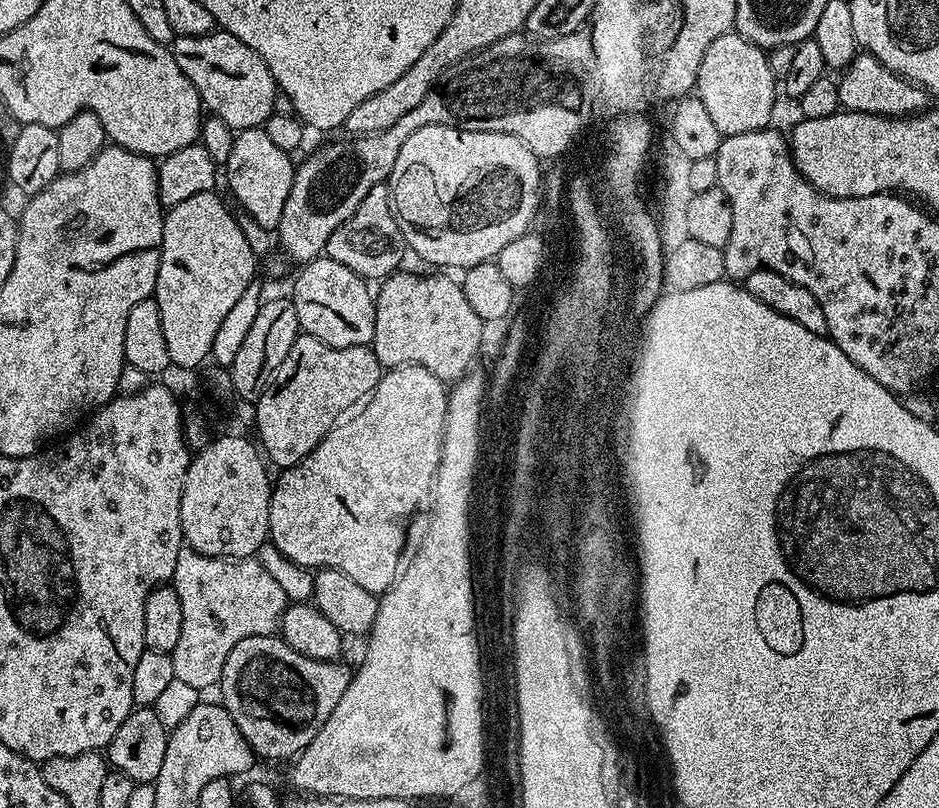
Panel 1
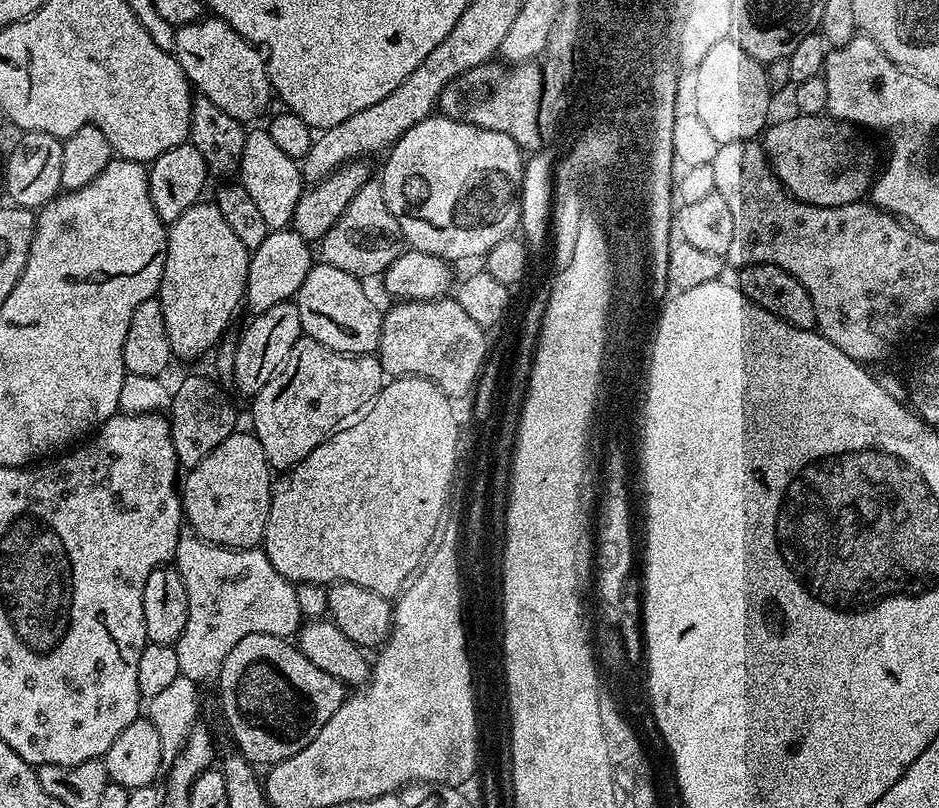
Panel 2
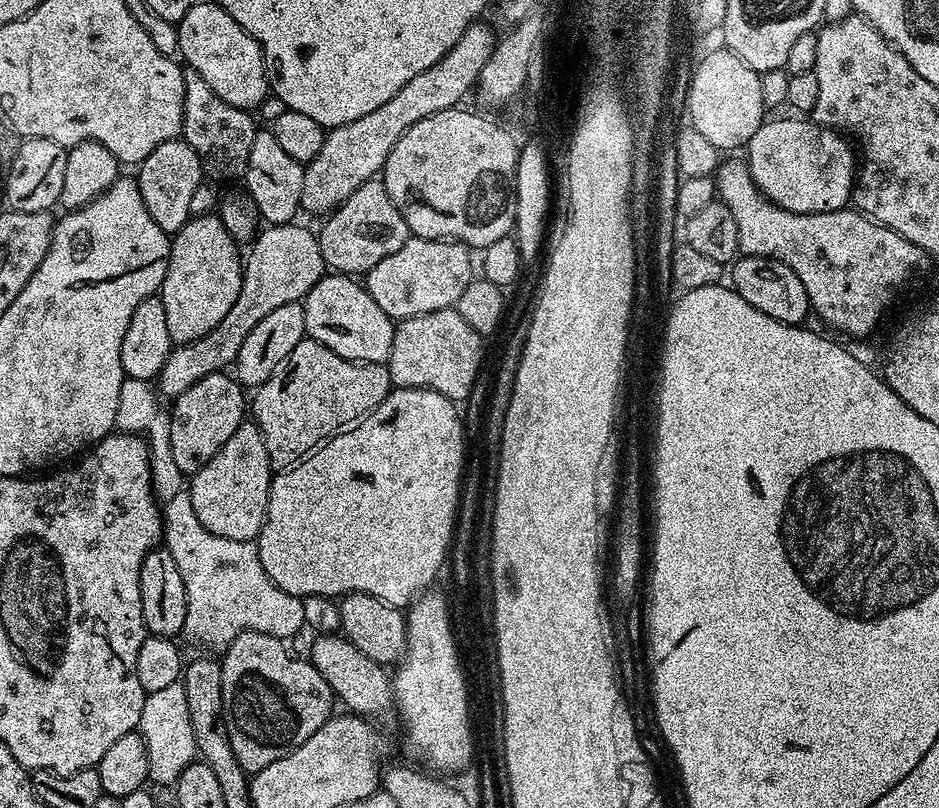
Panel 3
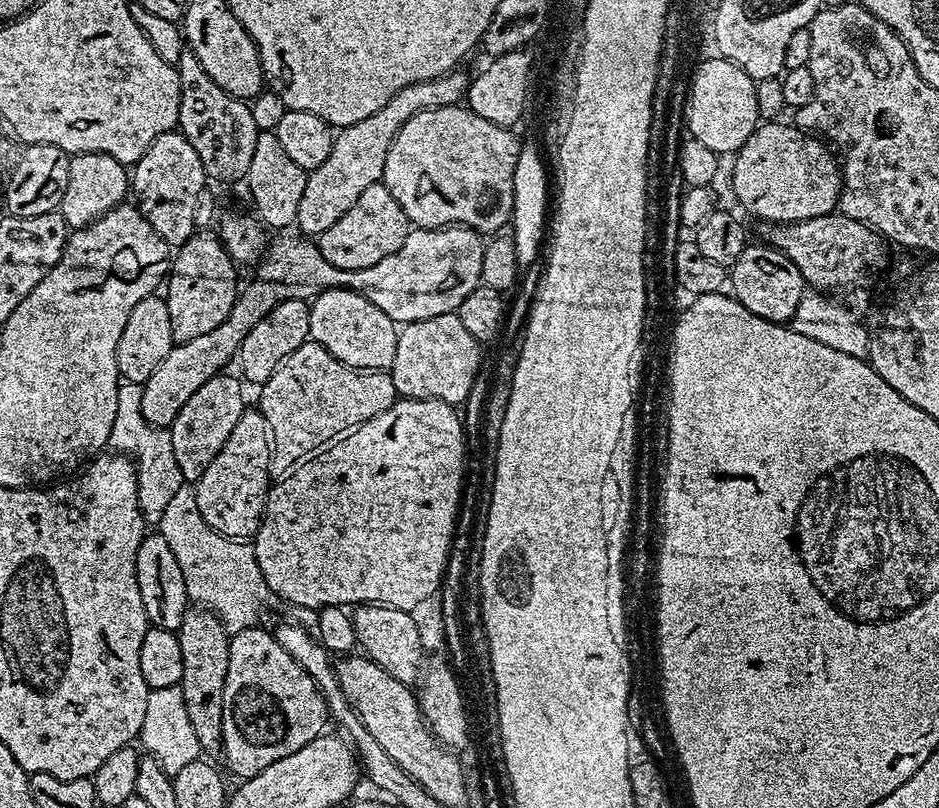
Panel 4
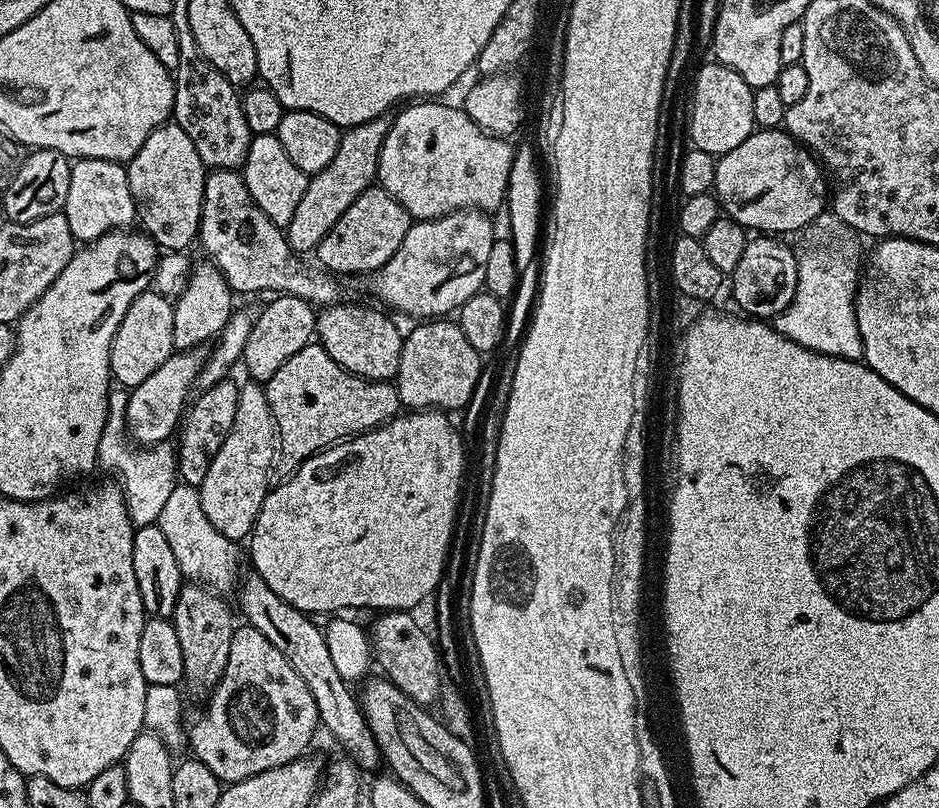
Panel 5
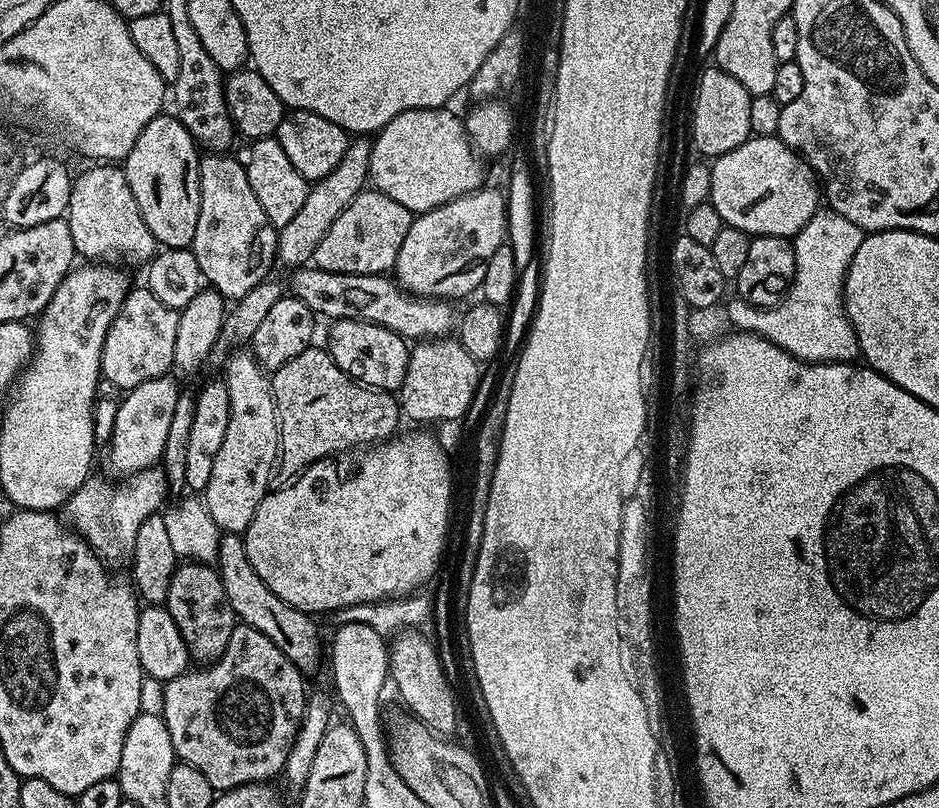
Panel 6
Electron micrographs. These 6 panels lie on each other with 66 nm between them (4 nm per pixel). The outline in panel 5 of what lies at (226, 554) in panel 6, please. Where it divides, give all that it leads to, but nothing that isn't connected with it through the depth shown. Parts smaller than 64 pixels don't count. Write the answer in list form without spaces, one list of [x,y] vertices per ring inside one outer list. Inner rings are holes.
[[[249,574],[244,580],[244,585],[240,588],[240,608],[244,611],[244,616],[251,627],[257,628],[298,670],[298,678],[306,682],[310,694],[314,698],[314,706],[320,715],[320,724],[344,747],[343,752],[357,768],[365,773],[375,773],[376,767],[381,767],[382,757],[380,747],[376,744],[376,739],[372,736],[370,726],[366,722],[364,713],[360,707],[360,701],[355,691],[351,692],[349,681],[338,674],[338,669],[334,667],[334,661],[330,659],[330,649],[326,647],[324,629],[318,623],[315,624],[313,617],[306,612],[300,612],[294,606],[290,606],[266,582],[261,576]]]

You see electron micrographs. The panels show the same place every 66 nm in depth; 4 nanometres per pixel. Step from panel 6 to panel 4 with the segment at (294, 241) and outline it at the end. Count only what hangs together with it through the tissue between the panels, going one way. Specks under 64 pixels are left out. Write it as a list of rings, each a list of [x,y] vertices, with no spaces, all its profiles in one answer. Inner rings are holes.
[[[453,70],[436,80],[427,80],[406,86],[382,106],[382,110],[374,110],[370,118],[362,118],[362,122],[354,122],[350,126],[339,129],[333,135],[330,154],[314,171],[308,173],[306,178],[306,190],[302,190],[302,202],[298,202],[298,214],[295,227],[305,237],[319,238],[366,190],[366,186],[374,186],[384,179],[384,167],[386,166],[386,154],[390,142],[402,130],[406,122],[419,112],[426,110],[438,110],[442,106],[460,104],[465,99],[470,83],[469,73]]]

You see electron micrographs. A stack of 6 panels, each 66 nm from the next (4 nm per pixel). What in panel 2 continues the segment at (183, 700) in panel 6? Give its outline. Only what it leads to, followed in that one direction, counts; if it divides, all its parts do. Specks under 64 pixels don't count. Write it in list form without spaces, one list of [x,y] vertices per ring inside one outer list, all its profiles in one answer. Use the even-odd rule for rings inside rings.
[[[258,633],[242,638],[226,656],[218,673],[220,682],[220,704],[228,719],[228,728],[236,739],[235,747],[254,766],[271,766],[298,754],[334,718],[334,710],[342,706],[346,699],[346,685],[338,678],[318,670],[310,658],[300,652],[299,647],[284,648],[285,641],[278,636]]]

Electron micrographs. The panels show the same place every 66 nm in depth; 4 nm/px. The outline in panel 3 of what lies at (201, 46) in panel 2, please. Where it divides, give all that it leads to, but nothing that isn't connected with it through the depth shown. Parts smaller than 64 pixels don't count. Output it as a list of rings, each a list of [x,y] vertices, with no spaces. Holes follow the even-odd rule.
[[[215,2],[193,3],[192,8],[186,10],[186,18],[176,25],[176,33],[179,59],[200,74],[222,102],[245,110],[259,109],[270,92],[268,73],[264,71],[264,49],[226,14],[226,10],[222,10],[222,6]]]

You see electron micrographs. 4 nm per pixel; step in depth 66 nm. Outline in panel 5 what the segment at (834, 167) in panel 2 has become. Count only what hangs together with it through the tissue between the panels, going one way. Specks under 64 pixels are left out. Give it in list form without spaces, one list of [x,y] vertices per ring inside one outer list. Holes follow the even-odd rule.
[[[762,128],[753,131],[742,146],[734,146],[734,150],[717,159],[714,195],[728,217],[737,220],[745,230],[756,234],[784,234],[780,232],[796,232],[807,224],[808,227],[815,225],[816,219],[825,215],[830,184],[820,161],[791,134],[780,128]]]

